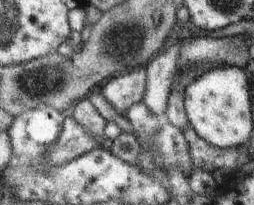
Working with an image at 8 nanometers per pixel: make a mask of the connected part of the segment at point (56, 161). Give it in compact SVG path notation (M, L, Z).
M66 118L56 144L48 150L48 162L52 166L62 166L86 152L98 149L96 138L82 128L78 118Z

